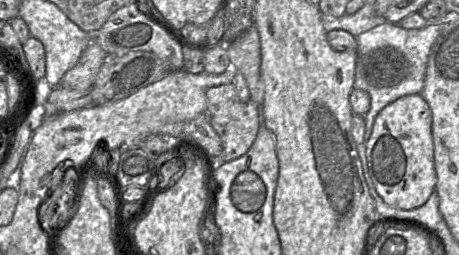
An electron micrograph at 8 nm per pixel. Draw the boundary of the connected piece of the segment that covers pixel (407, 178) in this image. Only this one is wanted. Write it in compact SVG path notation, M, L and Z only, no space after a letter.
M421 94L403 96L377 115L372 134L366 142L368 169L378 195L393 208L412 210L424 205L435 191L437 175L434 164L432 112Z

